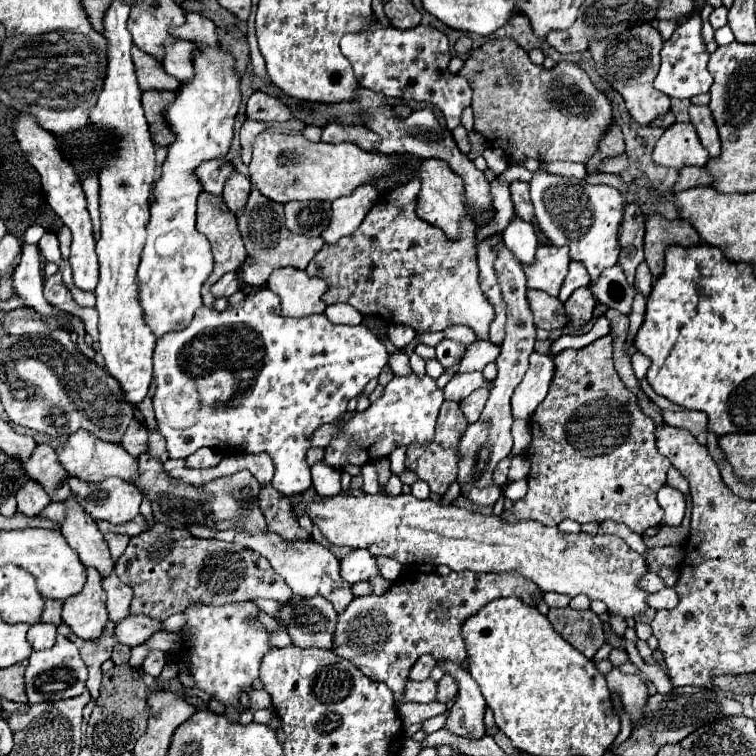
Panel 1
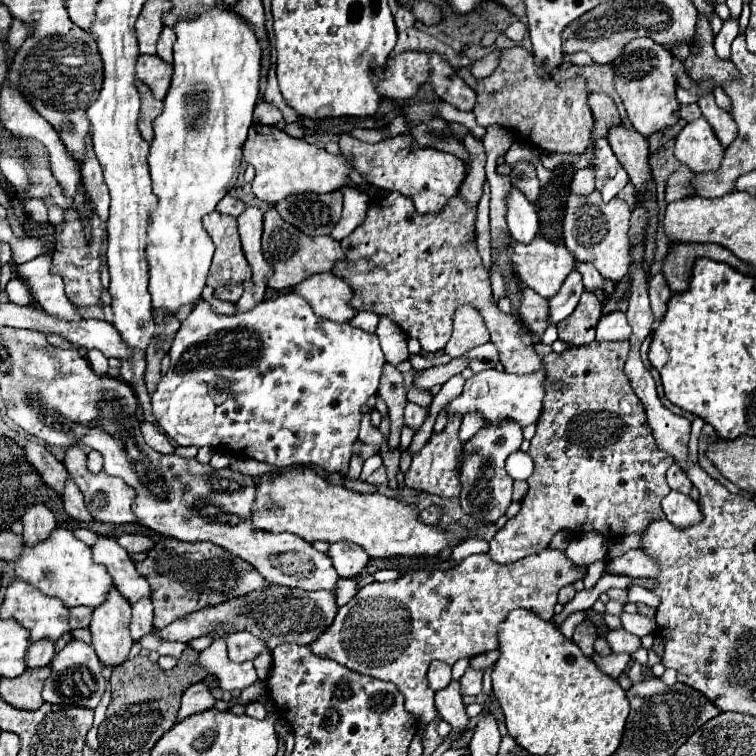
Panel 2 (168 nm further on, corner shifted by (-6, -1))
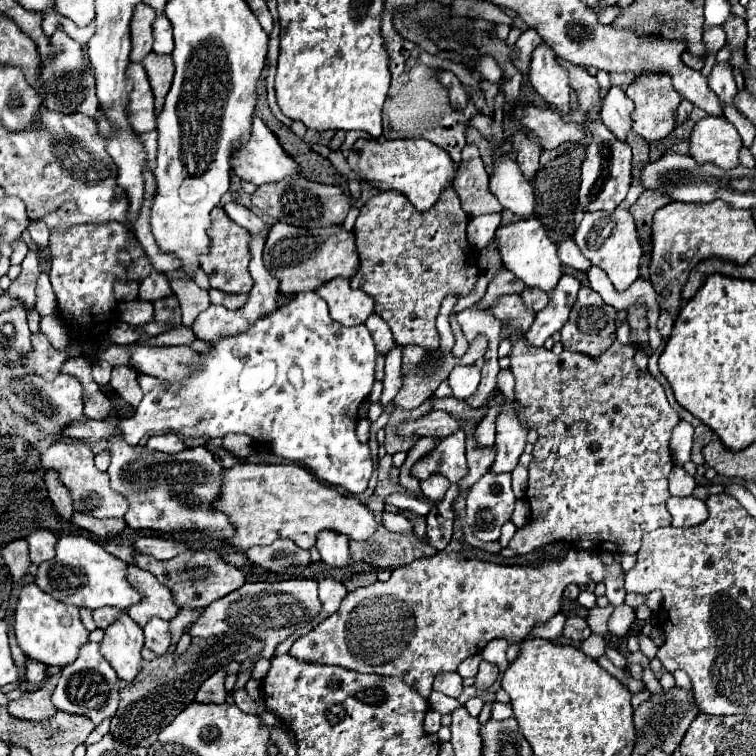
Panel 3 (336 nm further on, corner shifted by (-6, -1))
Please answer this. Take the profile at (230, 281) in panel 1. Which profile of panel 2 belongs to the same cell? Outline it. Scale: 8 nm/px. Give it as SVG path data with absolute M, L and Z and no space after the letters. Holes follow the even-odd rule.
M232 284L232 286L222 286L216 292L216 298L220 300L228 300L228 302L238 302L240 294L242 294L242 284Z

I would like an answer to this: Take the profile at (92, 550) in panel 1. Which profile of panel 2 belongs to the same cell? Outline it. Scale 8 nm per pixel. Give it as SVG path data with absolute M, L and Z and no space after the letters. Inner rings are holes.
M98 536L92 544L92 560L96 564L106 566L108 574L114 580L114 586L124 594L128 602L136 602L140 598L150 596L148 582L136 572L134 562L130 560L128 552L118 546L116 538L112 536Z

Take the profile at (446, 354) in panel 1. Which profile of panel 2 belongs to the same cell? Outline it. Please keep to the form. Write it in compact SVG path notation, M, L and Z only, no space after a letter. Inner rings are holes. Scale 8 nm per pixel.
M486 342L472 350L466 350L466 356L468 356L468 368L472 372L494 368L498 364L498 350L494 348L492 342Z

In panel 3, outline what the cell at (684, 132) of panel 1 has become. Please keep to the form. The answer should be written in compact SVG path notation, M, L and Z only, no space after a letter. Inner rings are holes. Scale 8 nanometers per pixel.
M706 116L696 122L690 136L690 156L696 162L716 162L720 168L736 168L742 138L724 116Z

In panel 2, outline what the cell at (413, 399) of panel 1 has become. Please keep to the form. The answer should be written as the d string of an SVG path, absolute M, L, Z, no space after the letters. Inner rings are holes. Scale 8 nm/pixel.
M406 402L406 408L404 408L404 426L412 428L414 432L418 432L424 424L424 420L428 418L430 414L430 406L418 406L414 402Z

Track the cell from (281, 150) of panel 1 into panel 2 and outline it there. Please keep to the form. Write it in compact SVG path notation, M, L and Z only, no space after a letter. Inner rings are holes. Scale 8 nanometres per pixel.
M254 124L250 128L244 144L244 160L256 168L252 192L256 194L256 198L268 204L276 204L292 194L336 192L350 182L352 170L352 162L344 154L328 154L324 148L318 148L304 138L292 138L276 126L262 124Z

